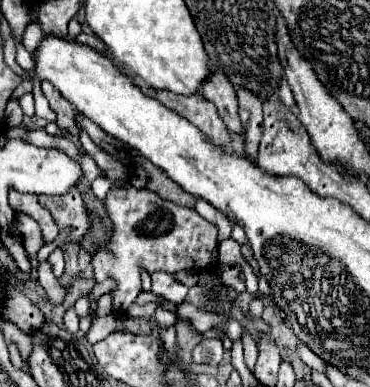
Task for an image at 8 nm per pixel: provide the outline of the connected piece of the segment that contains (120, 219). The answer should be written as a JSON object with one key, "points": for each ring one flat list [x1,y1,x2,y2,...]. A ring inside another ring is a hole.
{"points":[[133,186,111,188,105,206,115,222,115,230,109,234,109,242,93,254,91,266,97,282,111,276,119,284,113,292,113,312,121,314,135,302,141,288,141,268,147,272,163,270,173,274,183,268,195,270,199,264,217,262,217,226,201,218,193,208,173,204,151,190,137,190]]}

